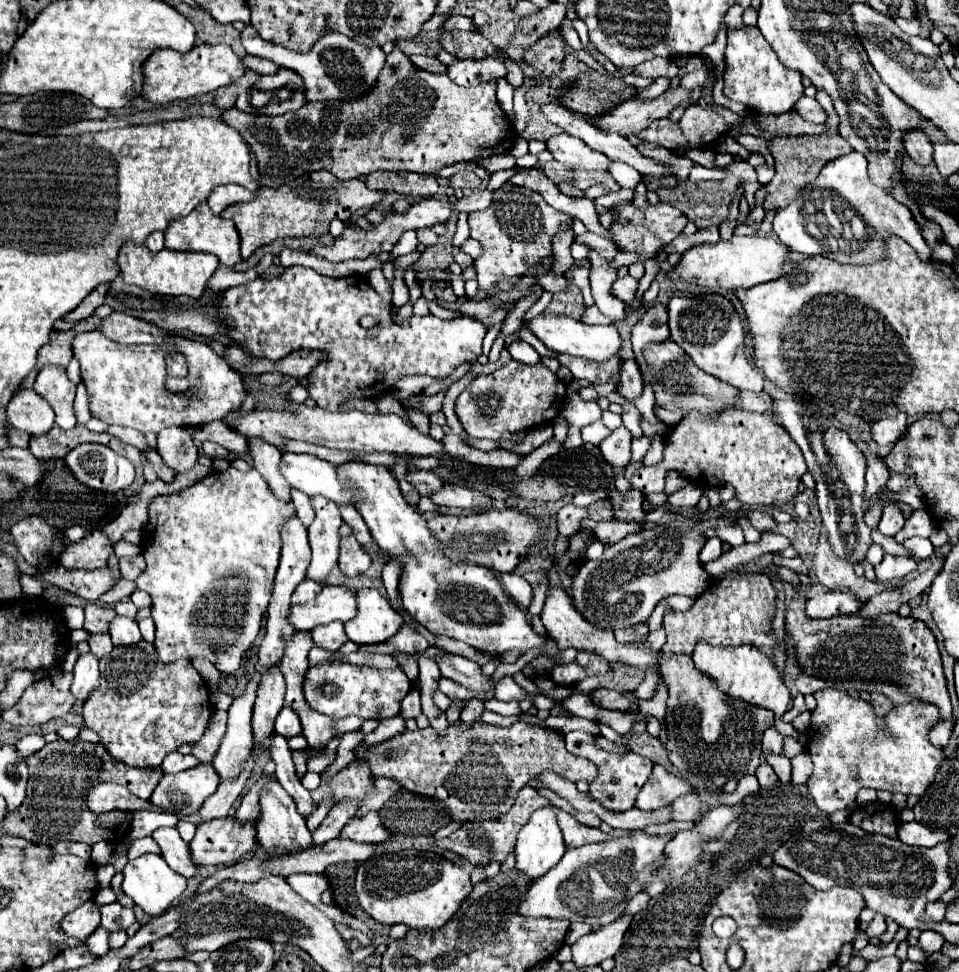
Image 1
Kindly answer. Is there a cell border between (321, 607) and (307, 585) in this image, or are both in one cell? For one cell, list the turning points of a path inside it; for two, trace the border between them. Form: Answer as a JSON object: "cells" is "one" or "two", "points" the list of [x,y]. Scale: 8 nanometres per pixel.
{"cells":"two","points":[[291,605],[307,604],[308,602],[315,600],[316,596],[318,596],[318,594],[322,591],[324,584]]}

